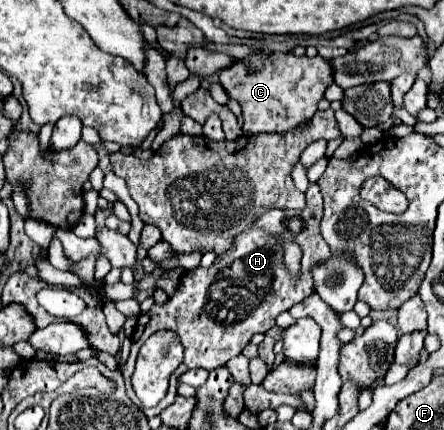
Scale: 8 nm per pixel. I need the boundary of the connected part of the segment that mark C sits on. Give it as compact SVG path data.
M272 53L272 55L250 55L248 59L244 59L244 61L234 61L234 65L232 67L228 67L228 69L222 69L220 71L220 85L224 87L224 91L228 93L228 97L230 99L236 99L236 101L240 101L240 105L242 105L242 111L244 111L244 125L242 125L242 129L244 129L244 135L254 135L254 133L272 133L272 131L278 131L278 133L282 133L282 131L290 131L290 129L294 129L294 127L298 127L298 125L302 125L302 123L306 123L316 111L318 111L318 101L324 97L324 91L326 91L326 87L328 85L332 85L332 67L330 67L330 63L326 61L326 59L322 59L320 55L316 55L314 59L310 59L310 57L296 57L296 55L292 55L292 53Z

